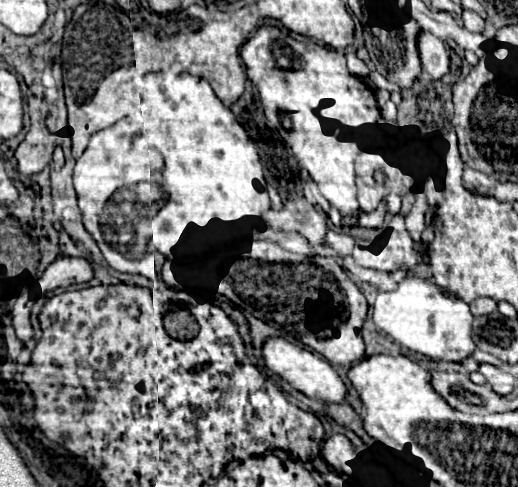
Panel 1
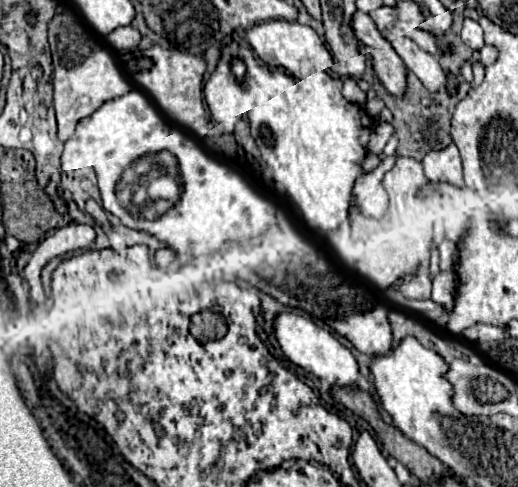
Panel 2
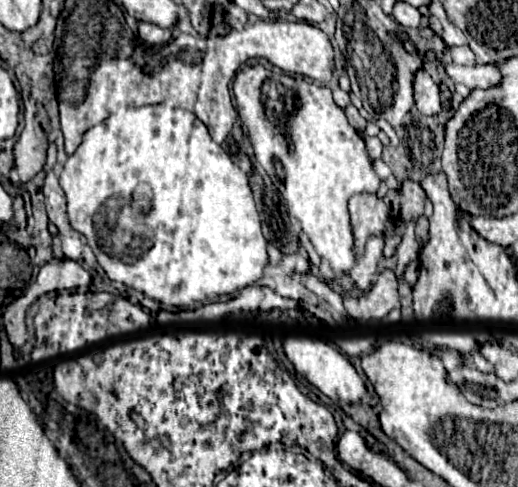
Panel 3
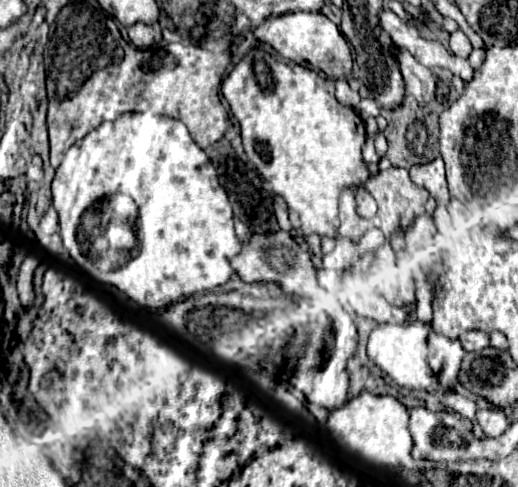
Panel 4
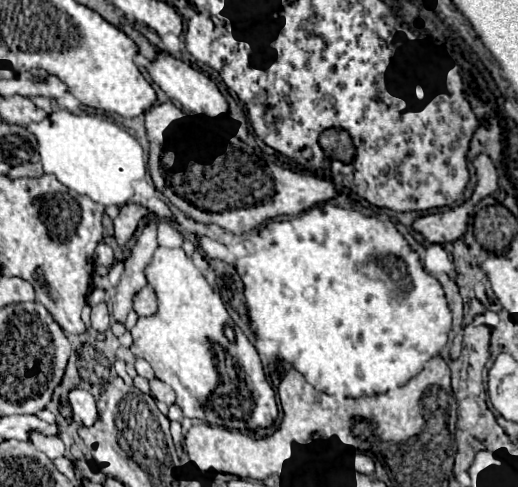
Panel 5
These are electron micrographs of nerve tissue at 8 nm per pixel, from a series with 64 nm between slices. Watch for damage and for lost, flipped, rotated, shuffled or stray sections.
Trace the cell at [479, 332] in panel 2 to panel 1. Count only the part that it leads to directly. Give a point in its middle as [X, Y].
[483, 307]

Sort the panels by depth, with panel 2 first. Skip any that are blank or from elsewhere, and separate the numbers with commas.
2, 4, 1, 3, 5

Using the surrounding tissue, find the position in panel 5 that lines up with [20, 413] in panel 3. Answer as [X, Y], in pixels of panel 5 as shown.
[502, 44]

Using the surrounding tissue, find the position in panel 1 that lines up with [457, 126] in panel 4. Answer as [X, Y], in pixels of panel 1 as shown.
[470, 97]

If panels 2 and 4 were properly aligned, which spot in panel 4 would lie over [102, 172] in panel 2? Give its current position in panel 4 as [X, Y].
[63, 215]

